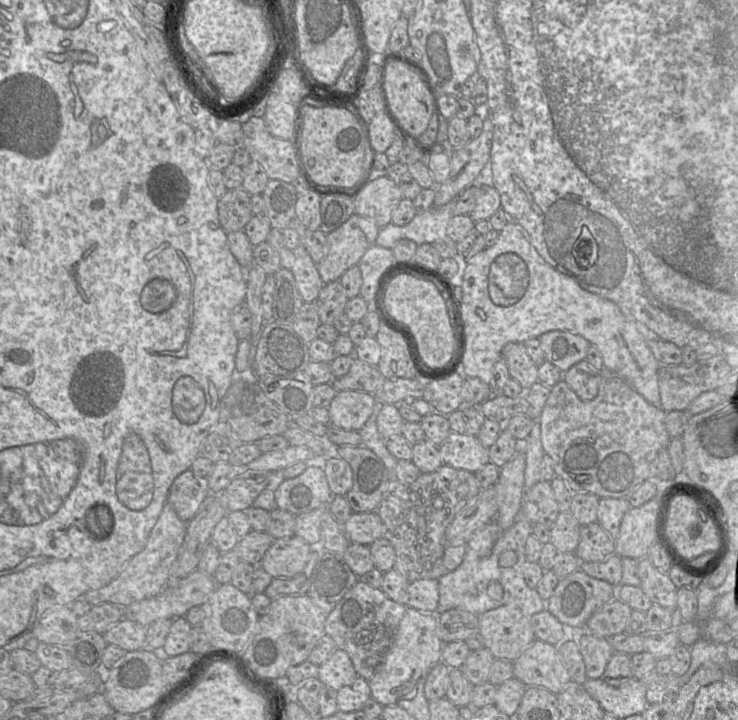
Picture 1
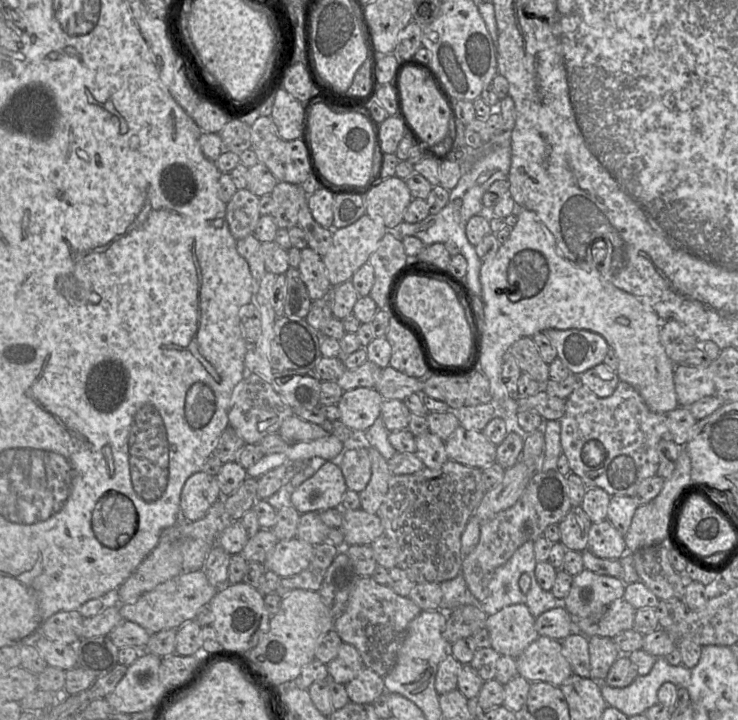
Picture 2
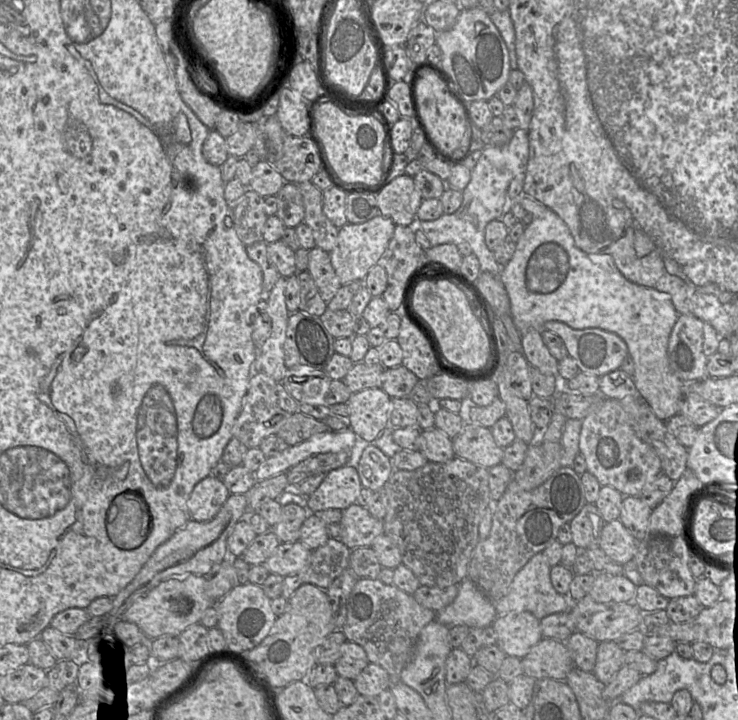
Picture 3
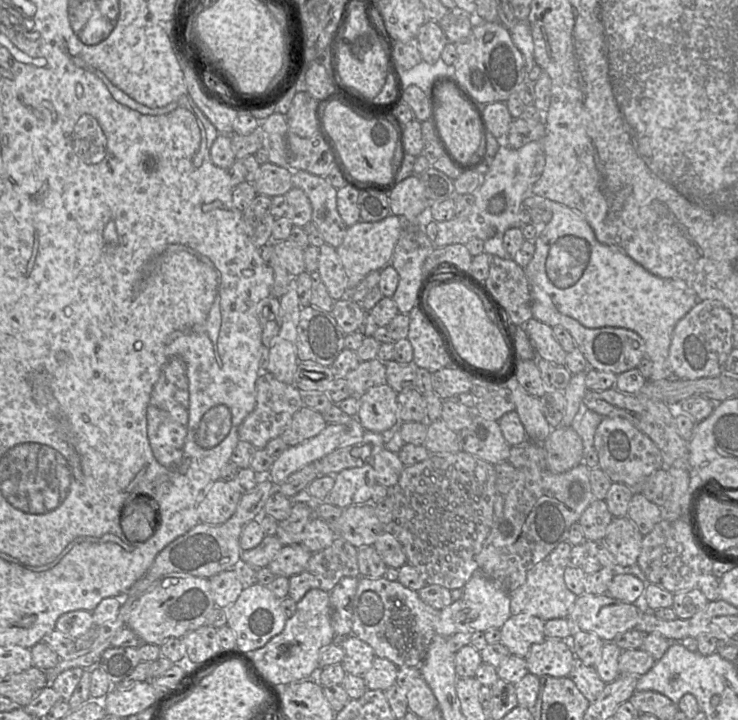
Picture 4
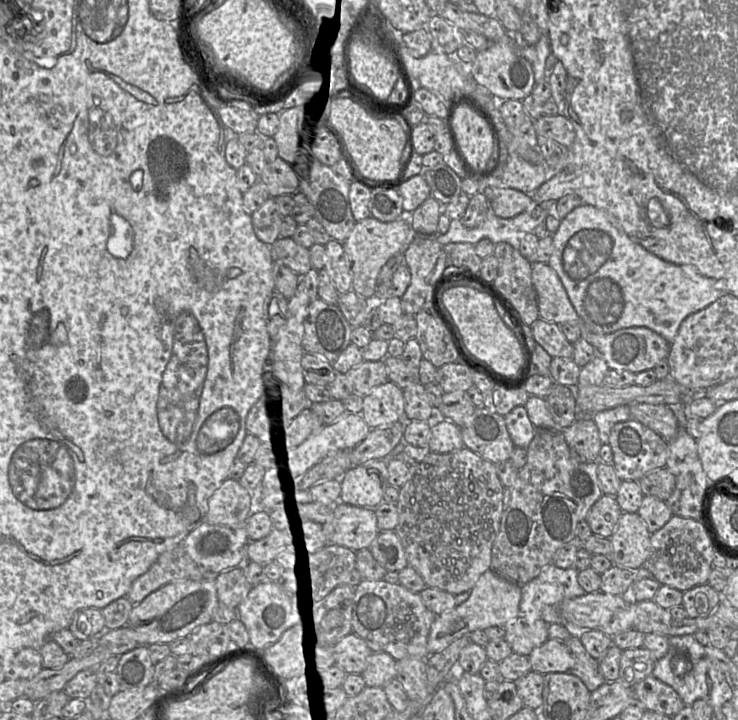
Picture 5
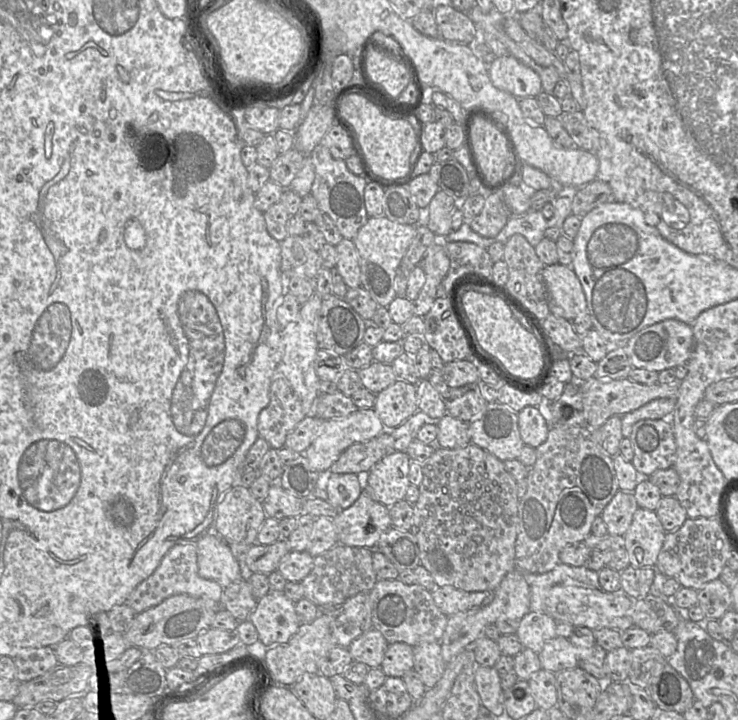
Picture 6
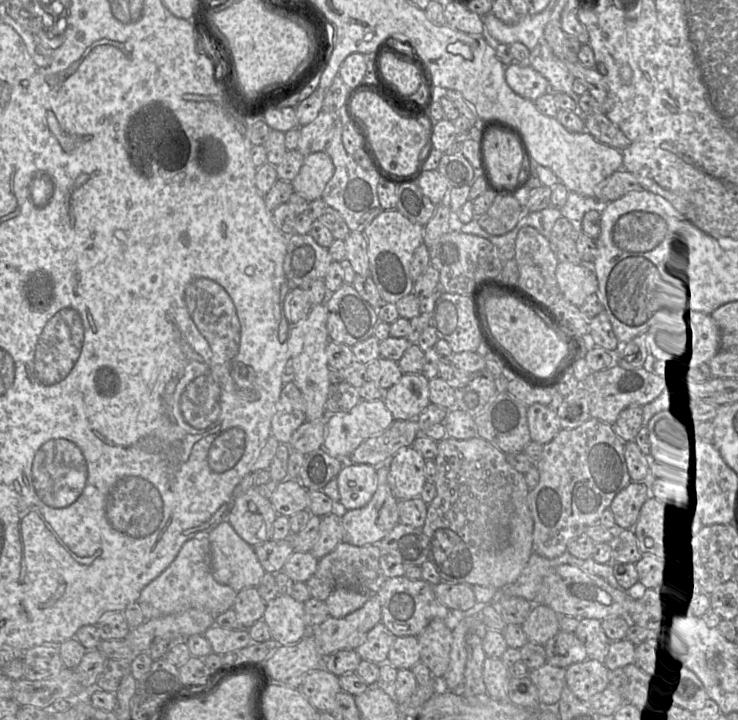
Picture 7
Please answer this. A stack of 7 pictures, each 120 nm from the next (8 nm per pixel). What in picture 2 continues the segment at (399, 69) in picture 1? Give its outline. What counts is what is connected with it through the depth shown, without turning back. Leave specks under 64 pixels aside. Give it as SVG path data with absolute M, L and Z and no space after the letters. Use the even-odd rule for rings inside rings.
M406 67L400 77L400 94L405 116L419 136L432 146L442 142L449 132L449 122L454 114L431 77L422 70Z

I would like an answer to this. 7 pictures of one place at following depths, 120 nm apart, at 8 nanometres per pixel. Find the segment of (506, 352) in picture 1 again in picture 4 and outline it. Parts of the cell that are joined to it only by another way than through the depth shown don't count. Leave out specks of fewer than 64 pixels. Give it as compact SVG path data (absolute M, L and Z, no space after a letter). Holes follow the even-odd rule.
M533 317L523 327L538 358L564 364L567 353L555 338L552 327Z

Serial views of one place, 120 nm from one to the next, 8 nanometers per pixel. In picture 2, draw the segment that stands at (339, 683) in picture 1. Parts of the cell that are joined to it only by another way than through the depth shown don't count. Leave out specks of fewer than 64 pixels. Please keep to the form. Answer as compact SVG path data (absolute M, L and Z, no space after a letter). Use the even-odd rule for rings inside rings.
M343 643L337 656L327 664L329 679L346 685L363 669L364 665L358 650L347 643Z

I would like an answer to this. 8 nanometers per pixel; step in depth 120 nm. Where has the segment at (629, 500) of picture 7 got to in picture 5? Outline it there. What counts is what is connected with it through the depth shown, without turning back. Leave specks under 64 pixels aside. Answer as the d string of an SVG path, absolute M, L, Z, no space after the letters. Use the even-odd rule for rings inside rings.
M603 494L591 507L586 522L593 534L610 538L622 513L615 496Z

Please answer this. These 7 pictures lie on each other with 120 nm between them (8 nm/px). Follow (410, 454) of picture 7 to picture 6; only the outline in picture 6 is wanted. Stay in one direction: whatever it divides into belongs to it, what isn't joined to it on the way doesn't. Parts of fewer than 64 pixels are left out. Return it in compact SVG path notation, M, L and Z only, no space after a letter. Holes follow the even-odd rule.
M392 451L364 475L364 491L387 507L405 498L410 485L411 458L406 451Z

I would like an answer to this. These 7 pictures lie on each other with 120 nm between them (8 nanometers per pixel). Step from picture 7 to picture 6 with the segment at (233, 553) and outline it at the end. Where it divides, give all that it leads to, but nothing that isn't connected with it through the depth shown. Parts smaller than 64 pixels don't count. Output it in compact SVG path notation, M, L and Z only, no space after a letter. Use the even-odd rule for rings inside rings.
M212 530L197 539L198 569L201 577L218 582L223 588L243 580L240 562L230 546Z

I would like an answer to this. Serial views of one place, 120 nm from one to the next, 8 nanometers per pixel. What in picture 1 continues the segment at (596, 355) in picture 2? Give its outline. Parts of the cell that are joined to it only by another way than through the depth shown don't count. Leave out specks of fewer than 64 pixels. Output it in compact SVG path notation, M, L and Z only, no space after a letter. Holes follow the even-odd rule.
M550 331L538 337L545 360L565 372L585 360L590 342L580 335L567 331Z

